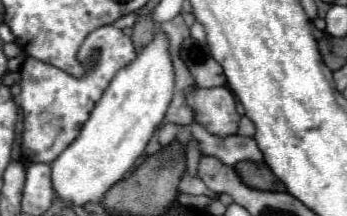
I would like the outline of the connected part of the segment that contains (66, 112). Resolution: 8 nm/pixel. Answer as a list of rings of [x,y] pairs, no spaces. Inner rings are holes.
[[[106,25],[96,31],[92,31],[86,41],[78,49],[78,61],[86,61],[94,49],[100,49],[100,59],[96,65],[84,75],[82,79],[72,77],[70,73],[46,65],[44,61],[28,57],[24,61],[22,69],[22,93],[16,97],[16,105],[24,109],[24,133],[22,133],[22,157],[30,163],[52,163],[80,133],[82,125],[88,121],[90,111],[102,97],[106,85],[114,79],[114,75],[128,65],[134,57],[134,45],[128,35],[124,35],[120,29]]]

